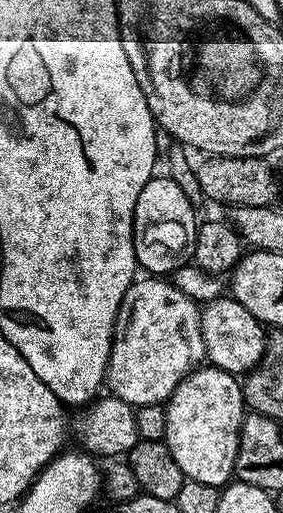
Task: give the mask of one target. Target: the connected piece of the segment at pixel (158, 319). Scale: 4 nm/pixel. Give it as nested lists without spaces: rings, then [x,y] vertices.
[[[145,279],[134,281],[120,304],[106,369],[108,391],[134,408],[168,401],[179,382],[205,356],[198,303],[166,279]]]

